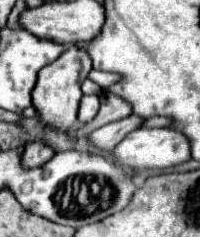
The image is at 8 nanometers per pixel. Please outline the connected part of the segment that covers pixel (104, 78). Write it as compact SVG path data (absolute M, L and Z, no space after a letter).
M91 71L89 75L87 75L91 81L95 81L99 87L109 87L111 83L115 83L117 81L117 75L113 75L113 73L101 73L101 71Z

